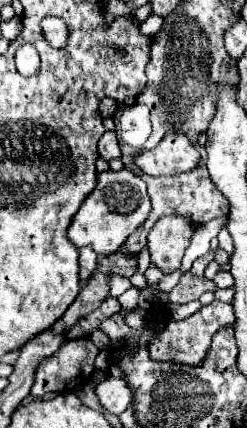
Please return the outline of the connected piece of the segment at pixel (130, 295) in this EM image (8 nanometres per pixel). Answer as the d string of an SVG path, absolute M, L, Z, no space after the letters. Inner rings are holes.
M130 287L128 291L124 291L124 293L118 297L118 301L120 301L120 305L122 305L124 309L134 309L136 303L138 303L138 297L140 297L140 289L138 289L138 287Z

